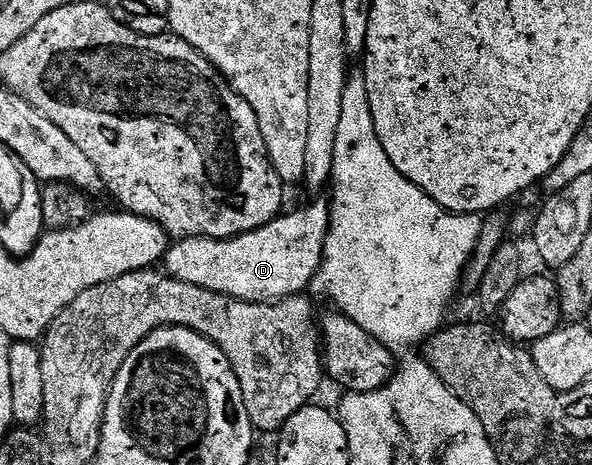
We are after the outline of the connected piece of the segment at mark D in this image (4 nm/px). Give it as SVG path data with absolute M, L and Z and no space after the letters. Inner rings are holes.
M323 201L323 203L321 203L321 204L317 204L317 203L309 203L309 204L307 204L307 205L306 205L306 207L305 207L305 208L303 208L303 209L302 209L302 211L301 211L301 215L300 215L300 213L299 213L299 212L297 212L297 211L293 211L293 212L291 212L291 213L290 213L290 215L288 215L288 213L282 213L282 214L280 214L280 215L278 215L278 216L277 216L277 218L276 218L276 219L272 219L272 221L270 221L270 223L268 223L268 224L267 224L267 225L263 225L263 226L262 226L262 227L260 227L260 228L259 228L259 229L255 229L255 230L254 230L254 231L248 231L248 232L247 232L247 233L246 233L246 234L245 234L245 235L237 235L237 236L236 236L236 237L235 237L235 238L233 238L233 239L183 239L183 240L180 240L180 241L177 241L177 242L174 242L174 243L173 243L173 244L172 244L172 246L170 246L170 249L169 249L169 252L168 252L168 253L167 253L167 254L165 254L165 258L164 258L164 260L163 260L163 267L164 267L164 270L165 270L165 271L166 271L166 272L168 272L168 274L170 274L170 275L172 275L172 276L173 276L173 278L175 278L175 279L178 279L178 280L179 280L179 281L183 281L183 282L184 282L184 283L186 283L186 284L187 284L187 285L199 285L199 289L211 289L211 293L223 293L223 294L224 294L224 295L226 295L226 296L227 296L227 297L235 297L235 298L236 298L236 299L238 299L238 300L239 300L239 301L247 301L247 302L248 302L248 303L276 303L276 302L277 302L277 300L278 300L278 299L290 299L290 297L291 297L291 296L293 296L293 295L300 295L300 294L302 294L302 292L304 292L304 291L305 291L305 290L306 290L306 288L305 288L305 286L307 286L307 285L308 285L308 283L309 283L309 282L311 282L311 281L312 281L312 279L313 279L313 278L314 278L314 279L315 279L315 280L316 280L316 279L317 279L317 278L318 278L318 275L319 275L319 272L320 272L320 269L321 269L321 264L322 264L322 262L323 262L323 260L324 260L324 257L325 257L325 242L326 242L326 241L327 241L327 237L328 237L328 236L329 236L329 203L328 203L328 202L325 202L325 201ZM301 215L302 215L302 217L303 217L303 218L305 218L305 219L309 219L309 218L311 218L311 217L312 217L312 215L317 215L317 219L313 219L313 220L311 220L311 221L310 221L310 223L309 223L309 227L308 227L308 225L307 225L307 224L305 224L305 223L301 223Z

